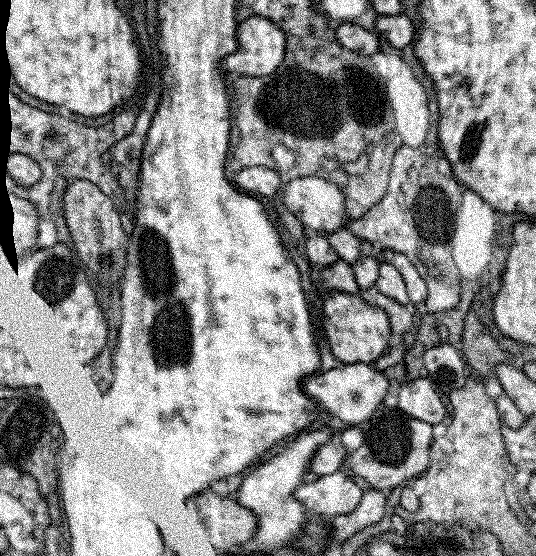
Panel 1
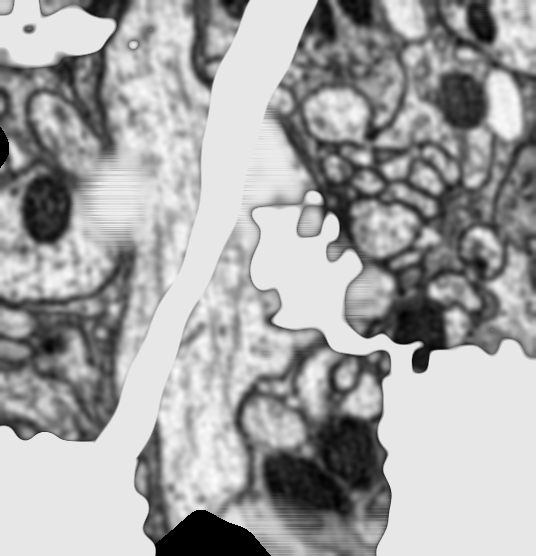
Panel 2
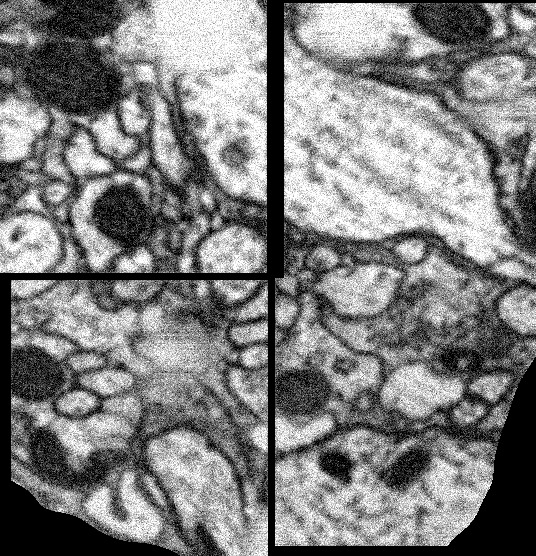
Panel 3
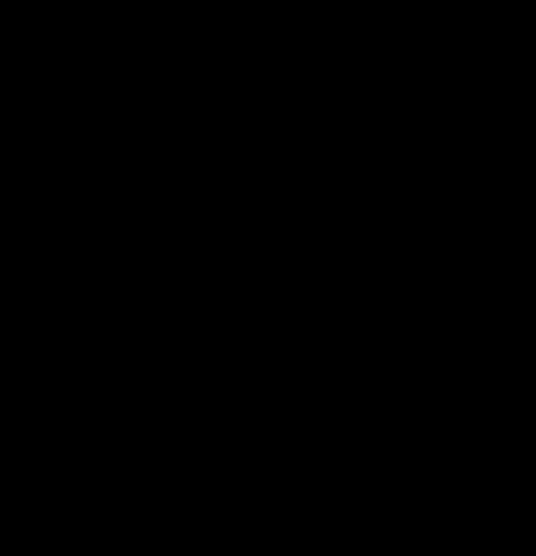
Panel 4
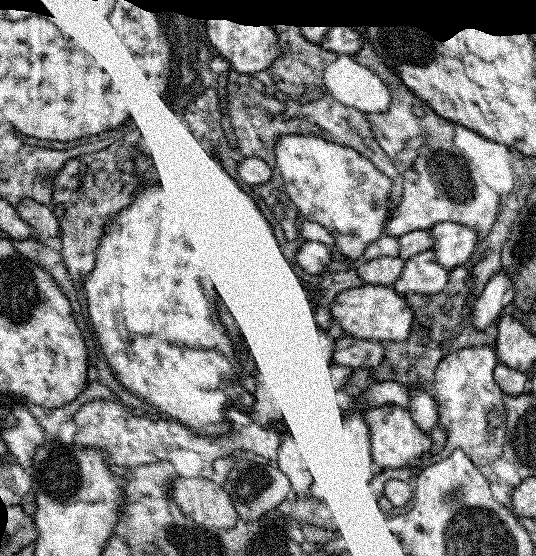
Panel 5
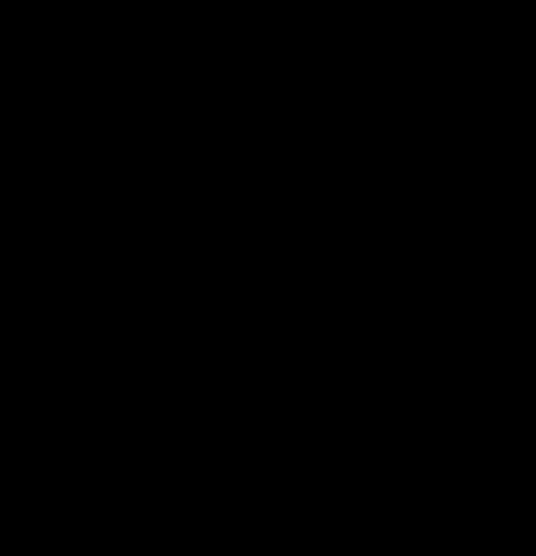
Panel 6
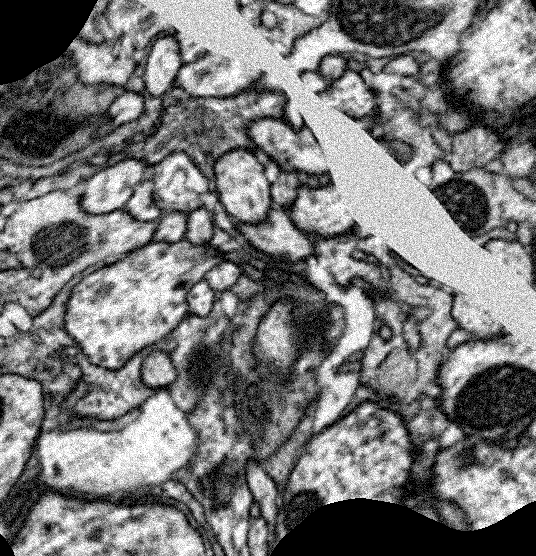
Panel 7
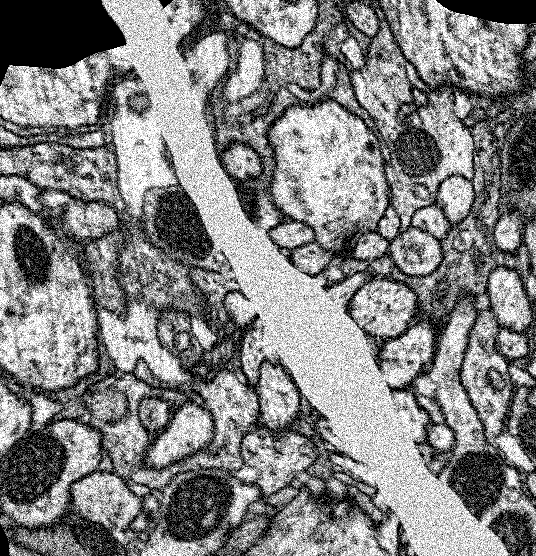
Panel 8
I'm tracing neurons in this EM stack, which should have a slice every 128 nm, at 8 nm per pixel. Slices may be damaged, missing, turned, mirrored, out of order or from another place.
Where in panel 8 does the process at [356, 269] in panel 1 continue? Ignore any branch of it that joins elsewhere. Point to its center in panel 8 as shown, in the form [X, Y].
[432, 219]

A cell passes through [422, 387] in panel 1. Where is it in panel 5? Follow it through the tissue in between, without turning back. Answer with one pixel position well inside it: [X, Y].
[424, 409]

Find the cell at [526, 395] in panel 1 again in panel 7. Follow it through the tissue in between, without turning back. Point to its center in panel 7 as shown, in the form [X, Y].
[163, 59]

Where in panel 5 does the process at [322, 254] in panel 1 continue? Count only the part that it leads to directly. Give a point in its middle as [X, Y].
[314, 258]

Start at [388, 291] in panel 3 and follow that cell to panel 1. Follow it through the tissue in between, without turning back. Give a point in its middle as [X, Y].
[319, 204]

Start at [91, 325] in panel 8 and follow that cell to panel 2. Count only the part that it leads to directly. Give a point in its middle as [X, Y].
[37, 240]

